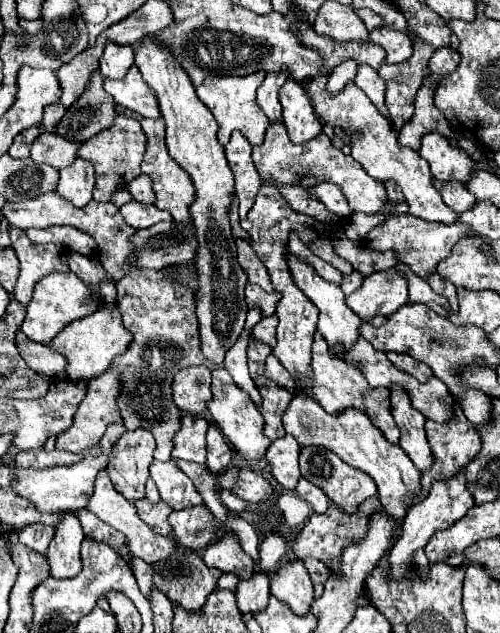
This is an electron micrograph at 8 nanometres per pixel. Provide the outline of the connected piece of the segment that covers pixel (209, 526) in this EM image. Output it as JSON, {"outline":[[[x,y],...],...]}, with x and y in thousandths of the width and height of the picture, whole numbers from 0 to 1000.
{"outline":[[[406,796],[342,809],[338,828],[346,834],[342,844],[350,859],[378,869],[406,869],[430,850],[430,837],[438,834],[434,821]]]}

